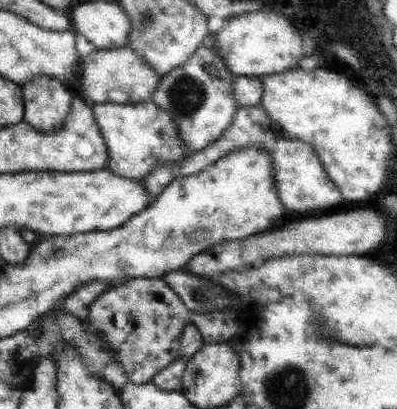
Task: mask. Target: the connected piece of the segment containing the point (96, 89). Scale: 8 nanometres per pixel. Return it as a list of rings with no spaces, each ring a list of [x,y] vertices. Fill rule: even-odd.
[[[128,45],[119,49],[94,49],[81,59],[82,69],[79,73],[78,87],[74,90],[75,95],[80,96],[88,104],[121,105],[150,101],[161,83],[162,76],[149,67],[149,64],[140,58],[140,54],[134,54],[134,51]]]

